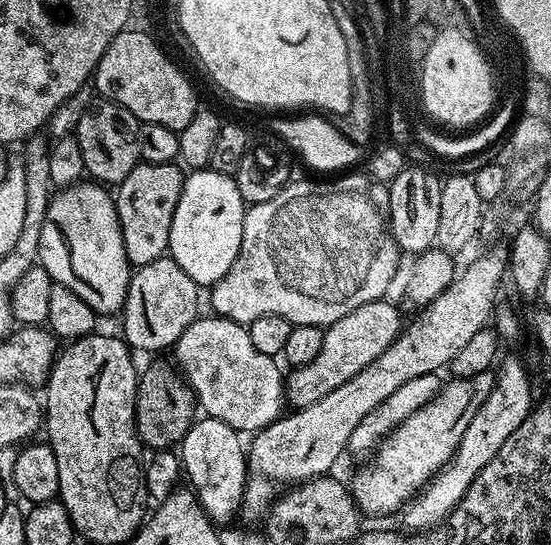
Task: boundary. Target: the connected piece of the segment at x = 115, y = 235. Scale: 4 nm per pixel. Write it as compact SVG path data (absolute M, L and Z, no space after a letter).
M73 182L59 187L50 197L50 204L46 207L46 220L42 223L41 255L46 256L45 267L51 281L63 284L72 294L79 296L91 312L121 313L126 306L126 295L132 275L132 265L126 257L126 247L122 237L122 227L118 221L118 211L114 205L114 196L101 183Z

